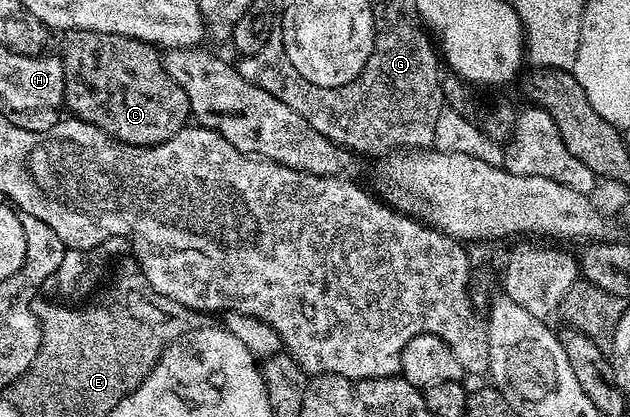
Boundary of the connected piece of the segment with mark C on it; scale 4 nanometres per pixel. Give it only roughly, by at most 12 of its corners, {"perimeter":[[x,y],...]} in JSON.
{"perimeter":[[63,31],[64,106],[131,146],[189,125],[151,42]]}

